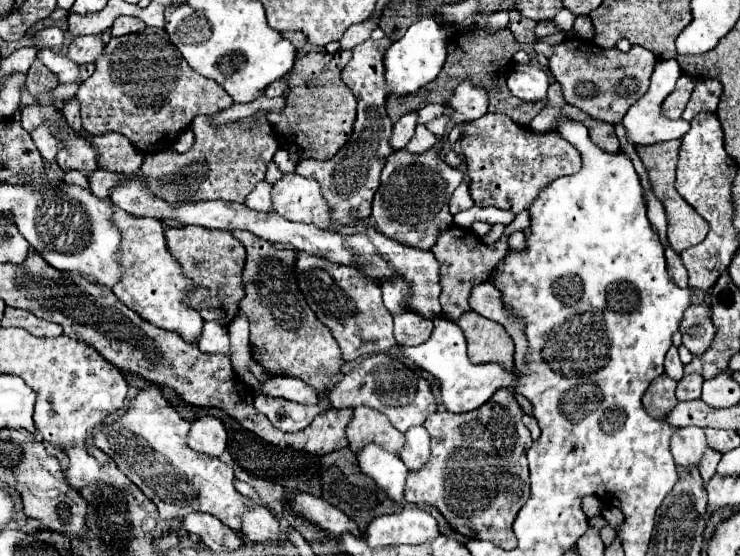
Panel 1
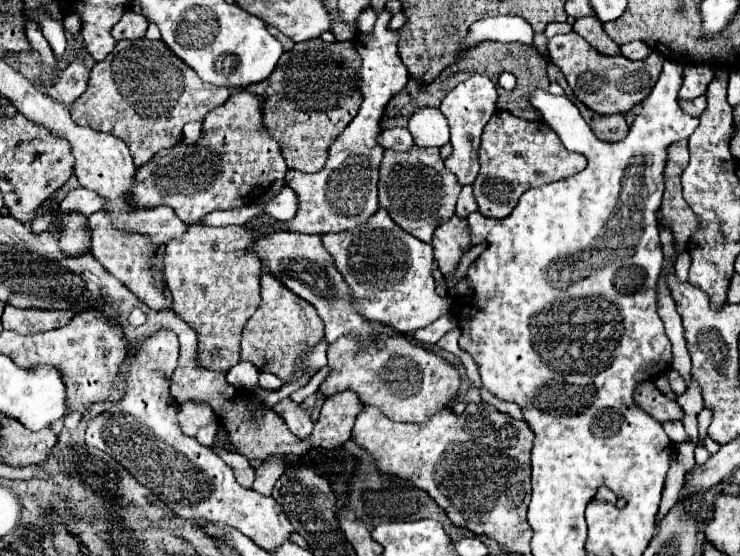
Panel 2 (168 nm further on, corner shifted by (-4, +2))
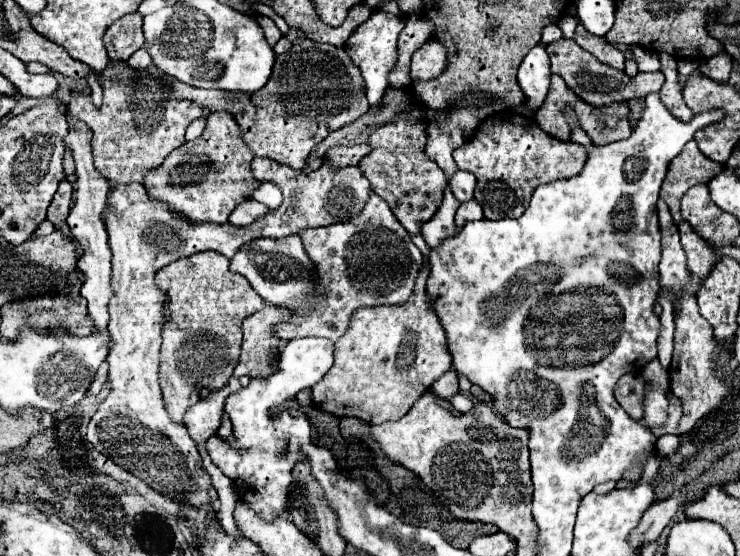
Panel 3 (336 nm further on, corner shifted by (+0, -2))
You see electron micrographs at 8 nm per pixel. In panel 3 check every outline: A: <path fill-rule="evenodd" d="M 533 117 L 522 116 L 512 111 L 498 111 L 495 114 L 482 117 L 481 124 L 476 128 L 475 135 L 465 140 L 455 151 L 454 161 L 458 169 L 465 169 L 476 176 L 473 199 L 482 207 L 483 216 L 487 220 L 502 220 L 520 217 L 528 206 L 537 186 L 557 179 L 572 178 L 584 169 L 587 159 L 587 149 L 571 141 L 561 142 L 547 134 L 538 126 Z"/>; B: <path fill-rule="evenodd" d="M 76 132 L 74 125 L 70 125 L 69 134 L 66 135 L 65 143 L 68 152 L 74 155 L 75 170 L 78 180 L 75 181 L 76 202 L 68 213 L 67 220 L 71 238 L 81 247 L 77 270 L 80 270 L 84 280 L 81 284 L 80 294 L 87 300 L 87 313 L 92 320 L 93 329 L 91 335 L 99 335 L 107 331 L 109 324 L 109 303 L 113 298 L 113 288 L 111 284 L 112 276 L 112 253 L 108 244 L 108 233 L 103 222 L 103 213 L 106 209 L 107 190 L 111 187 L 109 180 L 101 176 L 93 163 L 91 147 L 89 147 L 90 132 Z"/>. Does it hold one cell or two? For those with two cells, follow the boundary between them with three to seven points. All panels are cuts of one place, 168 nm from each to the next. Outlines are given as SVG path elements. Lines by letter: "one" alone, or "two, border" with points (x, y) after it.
A: one
B: one

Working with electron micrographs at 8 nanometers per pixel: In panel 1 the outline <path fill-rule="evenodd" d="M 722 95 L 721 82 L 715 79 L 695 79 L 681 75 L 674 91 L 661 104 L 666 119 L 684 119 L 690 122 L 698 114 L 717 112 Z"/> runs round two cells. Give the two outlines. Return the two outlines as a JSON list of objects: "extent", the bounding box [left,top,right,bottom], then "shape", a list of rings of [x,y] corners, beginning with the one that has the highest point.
[{"extent":[661,75,695,119],"shape":[[[681,75],[677,80],[674,91],[661,104],[661,114],[666,119],[681,119],[682,114],[692,96],[695,87],[695,78]]]},{"extent":[681,79,722,122],"shape":[[[697,79],[681,119],[690,122],[702,112],[716,113],[720,103],[720,95],[722,95],[721,82],[717,82],[715,79]]]}]

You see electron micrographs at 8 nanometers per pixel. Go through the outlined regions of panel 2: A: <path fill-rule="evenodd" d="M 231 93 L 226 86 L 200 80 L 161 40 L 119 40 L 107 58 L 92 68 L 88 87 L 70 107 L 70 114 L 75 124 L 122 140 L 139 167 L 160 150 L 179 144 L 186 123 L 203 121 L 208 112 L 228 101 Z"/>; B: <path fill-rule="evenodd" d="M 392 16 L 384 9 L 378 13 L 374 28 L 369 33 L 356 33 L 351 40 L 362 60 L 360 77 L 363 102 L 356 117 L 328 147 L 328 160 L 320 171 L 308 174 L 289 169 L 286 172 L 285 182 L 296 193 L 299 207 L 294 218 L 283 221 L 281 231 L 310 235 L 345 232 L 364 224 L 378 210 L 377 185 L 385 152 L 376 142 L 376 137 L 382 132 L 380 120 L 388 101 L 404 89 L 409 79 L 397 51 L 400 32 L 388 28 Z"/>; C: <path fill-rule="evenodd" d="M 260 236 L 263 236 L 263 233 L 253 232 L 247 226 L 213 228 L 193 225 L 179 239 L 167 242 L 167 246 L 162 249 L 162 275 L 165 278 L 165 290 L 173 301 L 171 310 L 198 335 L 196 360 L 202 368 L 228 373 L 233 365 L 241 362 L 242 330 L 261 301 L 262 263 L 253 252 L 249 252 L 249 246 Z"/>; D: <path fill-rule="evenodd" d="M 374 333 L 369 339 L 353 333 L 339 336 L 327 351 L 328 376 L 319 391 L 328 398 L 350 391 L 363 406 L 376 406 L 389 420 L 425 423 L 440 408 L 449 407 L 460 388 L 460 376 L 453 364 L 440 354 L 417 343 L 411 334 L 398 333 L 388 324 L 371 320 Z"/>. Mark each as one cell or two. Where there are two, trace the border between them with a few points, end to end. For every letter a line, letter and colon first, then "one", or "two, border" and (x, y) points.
A: one
B: one
C: one
D: one

